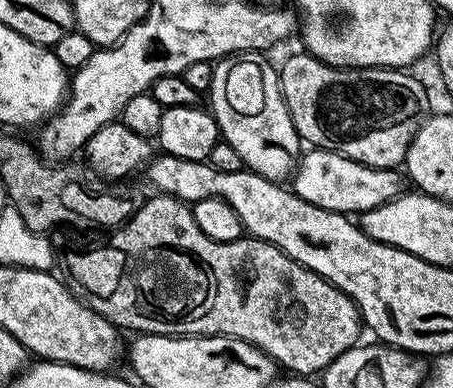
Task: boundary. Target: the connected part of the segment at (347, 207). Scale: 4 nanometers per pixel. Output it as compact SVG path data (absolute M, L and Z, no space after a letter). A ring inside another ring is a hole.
M313 147L308 151L310 153L305 151L300 154L297 170L291 177L291 188L315 207L346 215L360 215L406 192L406 178L397 169L372 169L330 149Z

